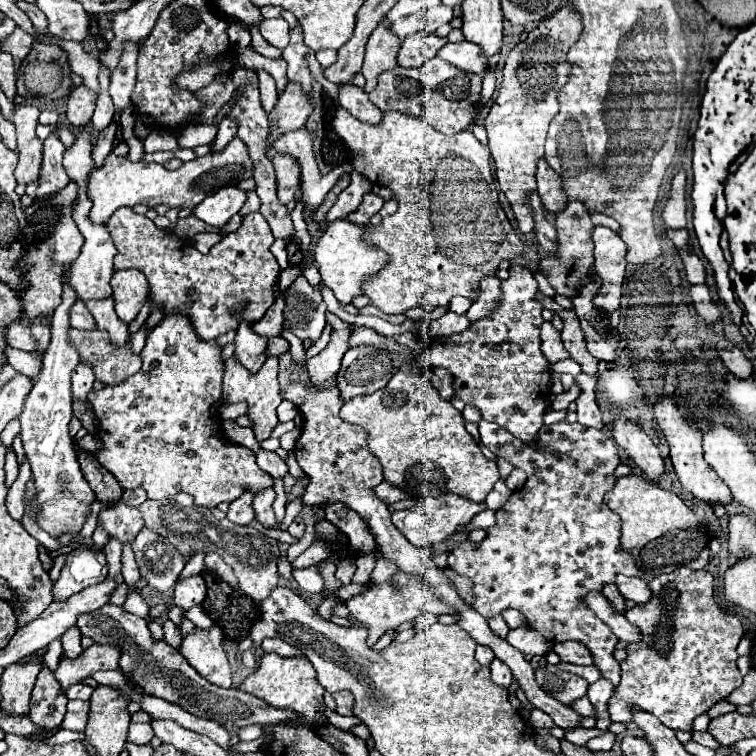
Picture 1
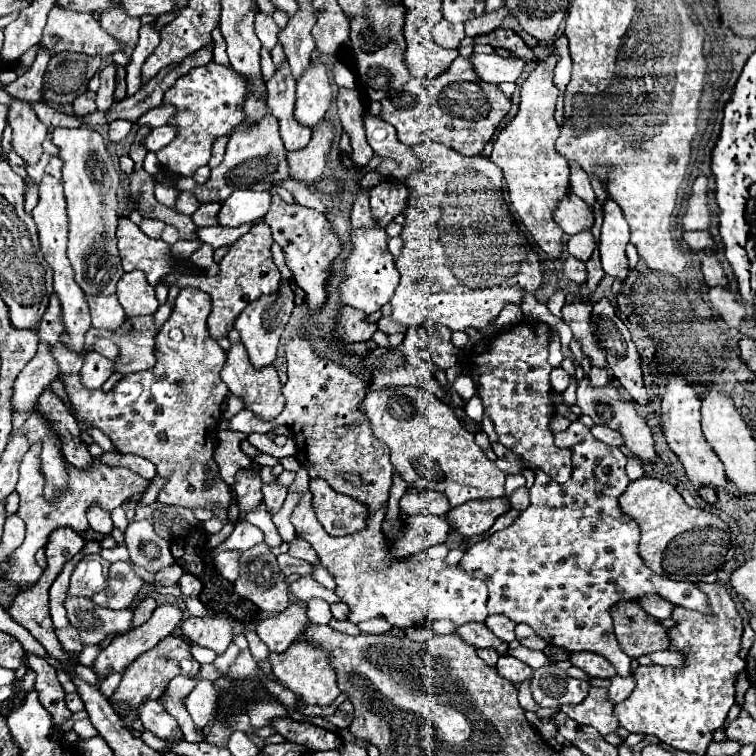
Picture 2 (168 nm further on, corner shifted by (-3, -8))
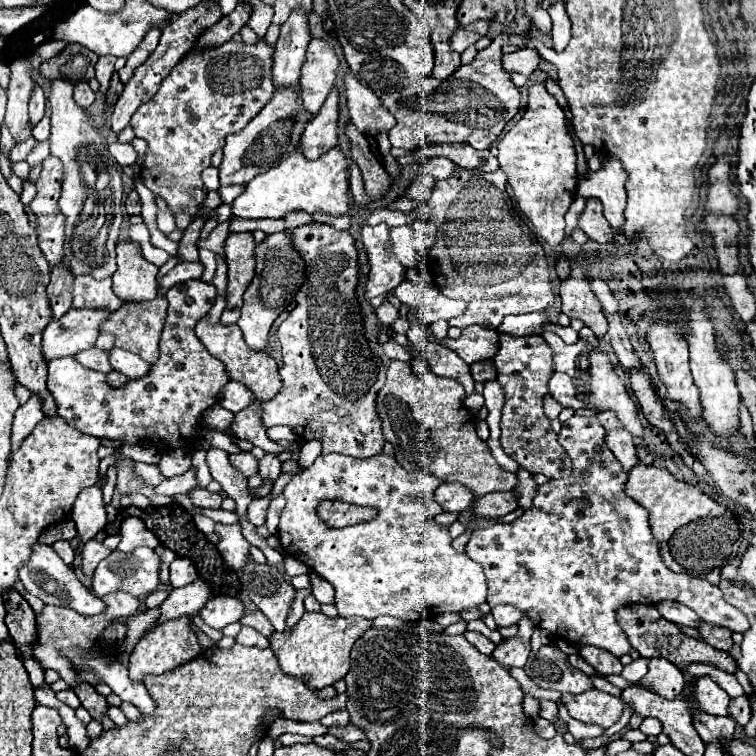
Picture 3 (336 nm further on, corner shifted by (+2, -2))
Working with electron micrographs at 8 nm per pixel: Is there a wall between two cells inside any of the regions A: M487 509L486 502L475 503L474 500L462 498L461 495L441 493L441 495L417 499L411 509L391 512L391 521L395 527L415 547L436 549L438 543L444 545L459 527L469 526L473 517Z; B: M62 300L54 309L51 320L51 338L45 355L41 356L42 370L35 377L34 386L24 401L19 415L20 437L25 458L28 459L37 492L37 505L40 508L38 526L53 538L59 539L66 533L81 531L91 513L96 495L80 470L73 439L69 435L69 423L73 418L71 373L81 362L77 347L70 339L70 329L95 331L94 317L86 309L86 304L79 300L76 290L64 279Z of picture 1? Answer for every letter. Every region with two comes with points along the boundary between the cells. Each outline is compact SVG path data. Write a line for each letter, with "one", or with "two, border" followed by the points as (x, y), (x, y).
A: one
B: two, border (79, 300), (69, 310), (69, 321), (73, 327)

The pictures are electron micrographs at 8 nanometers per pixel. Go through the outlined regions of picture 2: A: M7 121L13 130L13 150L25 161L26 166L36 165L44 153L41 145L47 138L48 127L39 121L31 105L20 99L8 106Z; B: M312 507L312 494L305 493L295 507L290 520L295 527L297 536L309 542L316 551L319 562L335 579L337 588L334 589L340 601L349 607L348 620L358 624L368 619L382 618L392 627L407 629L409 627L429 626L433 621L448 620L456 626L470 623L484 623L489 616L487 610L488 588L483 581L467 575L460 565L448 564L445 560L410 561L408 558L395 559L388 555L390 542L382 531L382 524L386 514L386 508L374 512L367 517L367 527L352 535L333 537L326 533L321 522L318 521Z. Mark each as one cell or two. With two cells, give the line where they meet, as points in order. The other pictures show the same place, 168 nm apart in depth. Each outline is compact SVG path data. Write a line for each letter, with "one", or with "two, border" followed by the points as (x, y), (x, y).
A: one
B: one

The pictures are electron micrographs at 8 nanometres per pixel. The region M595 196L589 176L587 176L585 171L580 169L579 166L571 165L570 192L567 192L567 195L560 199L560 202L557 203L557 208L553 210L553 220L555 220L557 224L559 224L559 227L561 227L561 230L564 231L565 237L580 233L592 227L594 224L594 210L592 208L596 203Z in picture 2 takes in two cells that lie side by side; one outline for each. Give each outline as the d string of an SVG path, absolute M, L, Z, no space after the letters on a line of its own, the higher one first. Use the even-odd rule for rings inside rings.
M576 165L570 166L570 192L575 193L585 204L589 204L590 208L593 208L596 203L596 195L593 192L589 176Z
M567 192L553 210L553 220L564 231L565 237L590 229L594 224L593 216L594 210L573 192Z

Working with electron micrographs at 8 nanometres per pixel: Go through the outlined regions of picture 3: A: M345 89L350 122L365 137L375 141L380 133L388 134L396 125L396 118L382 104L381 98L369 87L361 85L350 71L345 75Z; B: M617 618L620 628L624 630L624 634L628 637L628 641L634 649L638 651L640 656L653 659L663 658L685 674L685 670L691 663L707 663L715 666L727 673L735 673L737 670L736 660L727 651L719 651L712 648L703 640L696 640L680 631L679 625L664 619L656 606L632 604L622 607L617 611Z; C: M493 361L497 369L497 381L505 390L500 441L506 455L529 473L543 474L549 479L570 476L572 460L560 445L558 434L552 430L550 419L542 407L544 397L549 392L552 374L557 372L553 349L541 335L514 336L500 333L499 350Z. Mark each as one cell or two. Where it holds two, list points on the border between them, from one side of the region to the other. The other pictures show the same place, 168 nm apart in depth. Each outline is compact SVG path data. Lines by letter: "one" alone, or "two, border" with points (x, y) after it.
A: one
B: one
C: one

